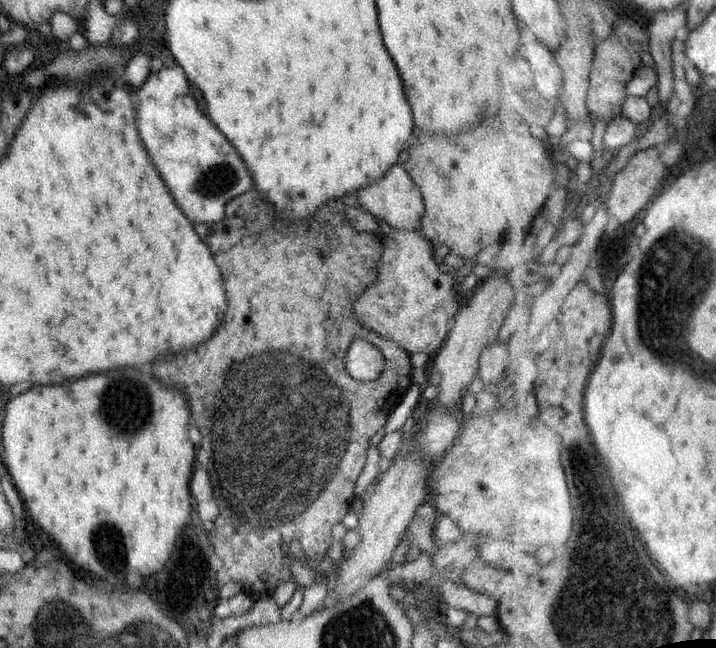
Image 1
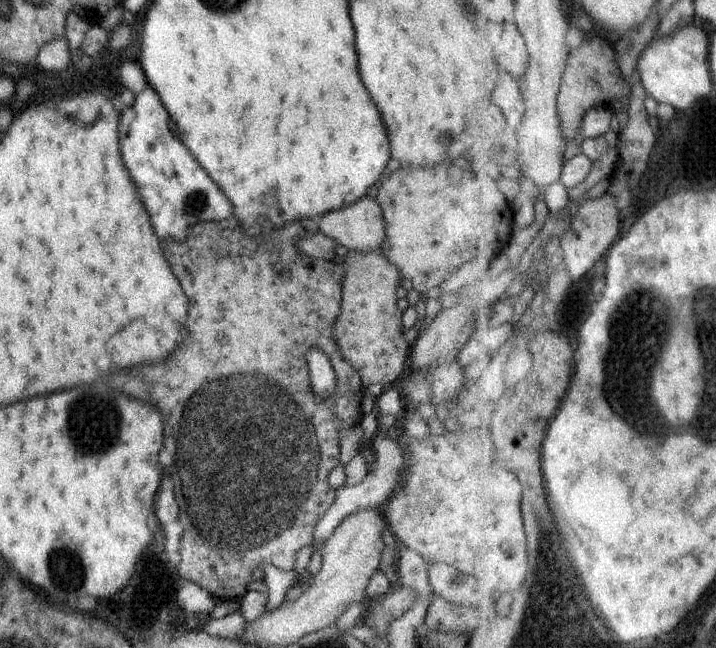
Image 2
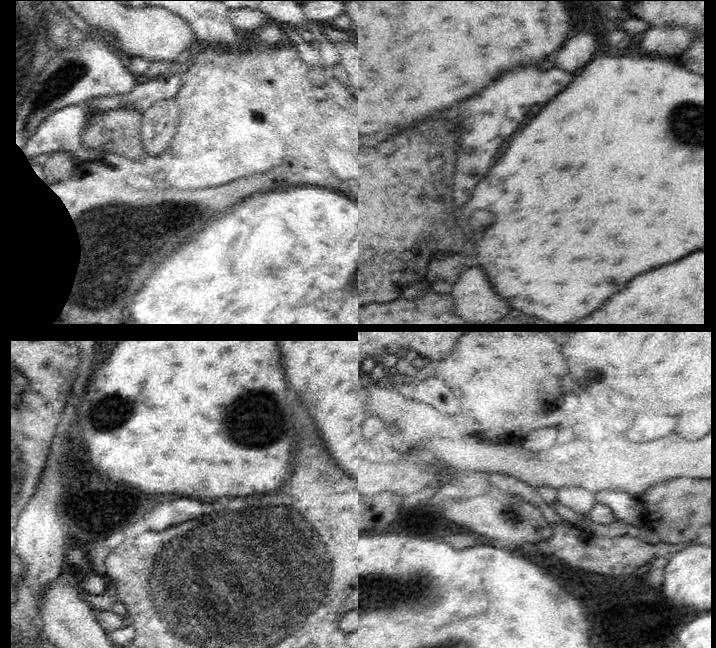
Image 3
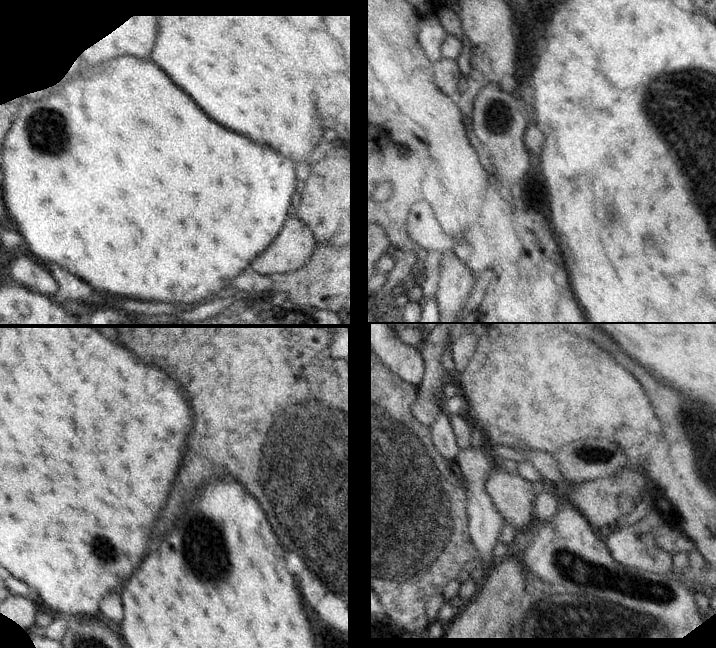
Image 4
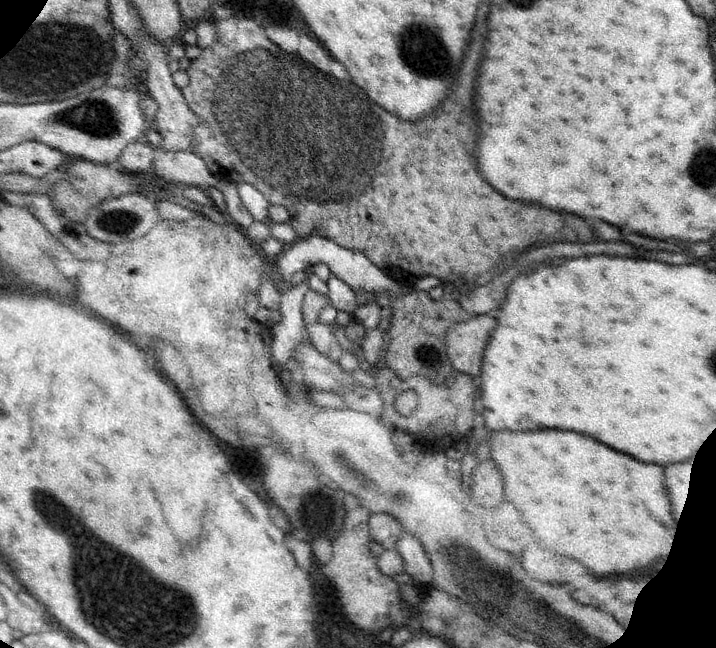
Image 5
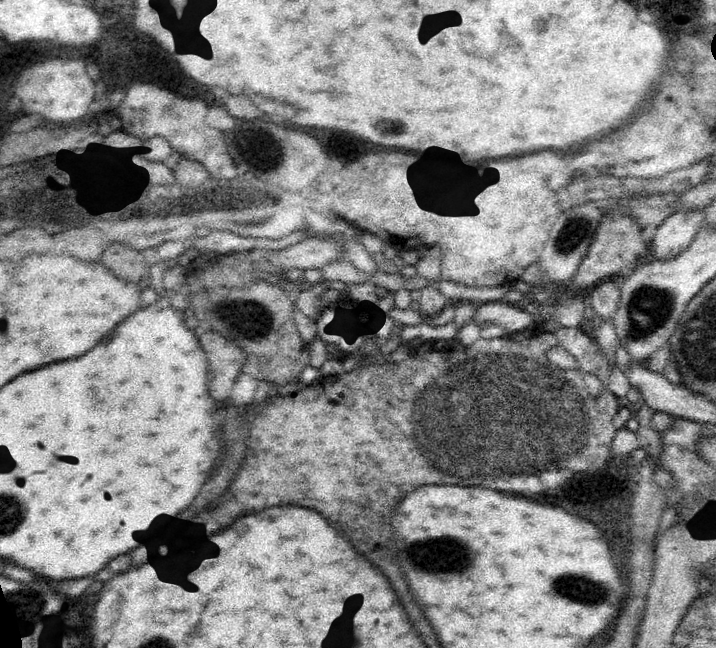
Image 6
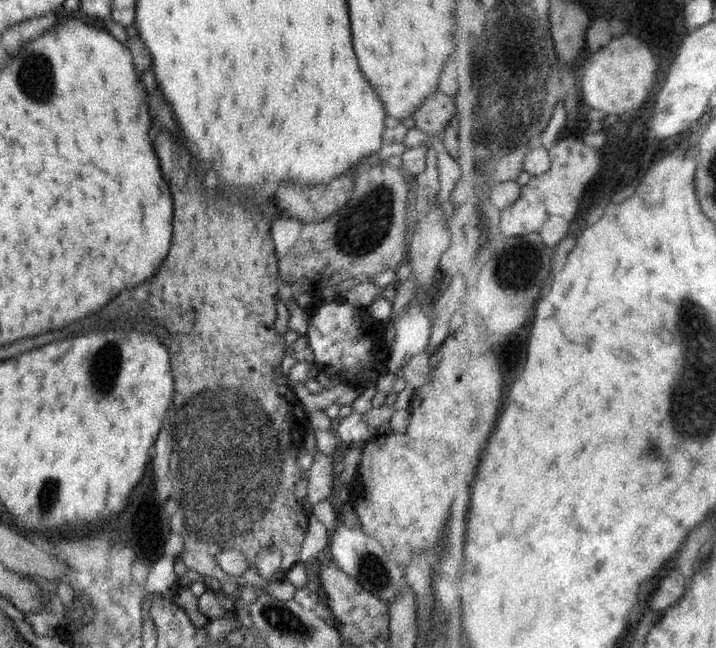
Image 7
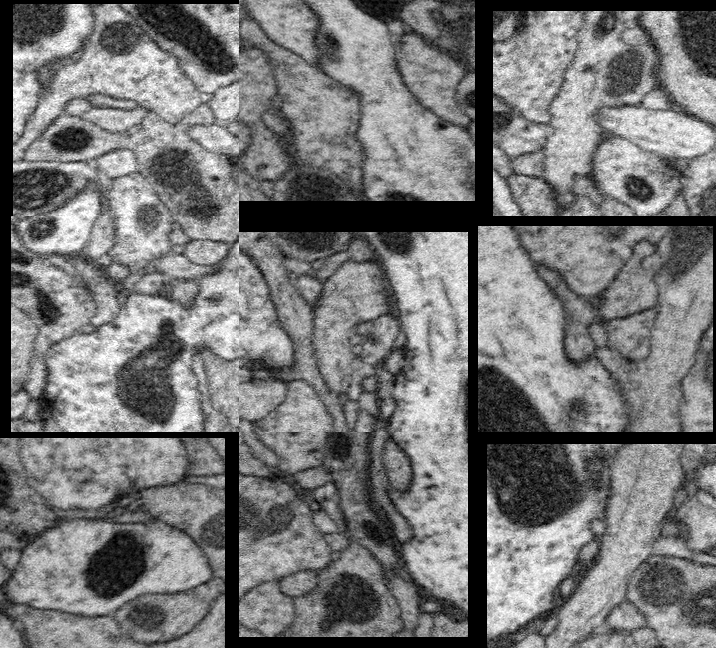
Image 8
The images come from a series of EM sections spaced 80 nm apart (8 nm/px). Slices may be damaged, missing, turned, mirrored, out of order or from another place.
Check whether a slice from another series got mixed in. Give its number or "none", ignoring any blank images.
8

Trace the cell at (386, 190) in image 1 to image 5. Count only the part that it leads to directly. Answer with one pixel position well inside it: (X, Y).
(464, 343)

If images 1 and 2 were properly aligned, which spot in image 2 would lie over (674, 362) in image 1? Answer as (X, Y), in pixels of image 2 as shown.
(645, 420)

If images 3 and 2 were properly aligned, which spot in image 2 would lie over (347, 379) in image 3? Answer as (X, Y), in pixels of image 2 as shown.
(79, 317)

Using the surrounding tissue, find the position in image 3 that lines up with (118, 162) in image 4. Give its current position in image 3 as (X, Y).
(652, 170)

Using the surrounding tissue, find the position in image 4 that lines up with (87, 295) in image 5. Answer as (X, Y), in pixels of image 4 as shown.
(635, 394)

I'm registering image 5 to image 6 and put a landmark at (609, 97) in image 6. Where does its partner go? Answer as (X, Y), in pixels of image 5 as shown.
(11, 301)

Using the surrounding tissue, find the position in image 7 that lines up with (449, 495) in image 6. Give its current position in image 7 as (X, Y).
(154, 404)

